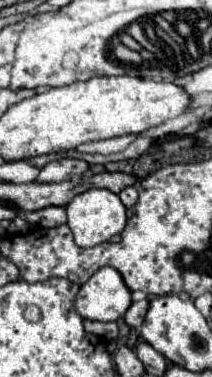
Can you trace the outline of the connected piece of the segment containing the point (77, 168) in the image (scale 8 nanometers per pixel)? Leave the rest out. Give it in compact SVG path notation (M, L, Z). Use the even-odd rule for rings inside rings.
M64 157L64 159L50 161L46 167L42 167L38 181L42 181L42 183L58 183L58 181L66 181L70 177L84 175L88 169L90 169L88 163L82 161L82 159Z

